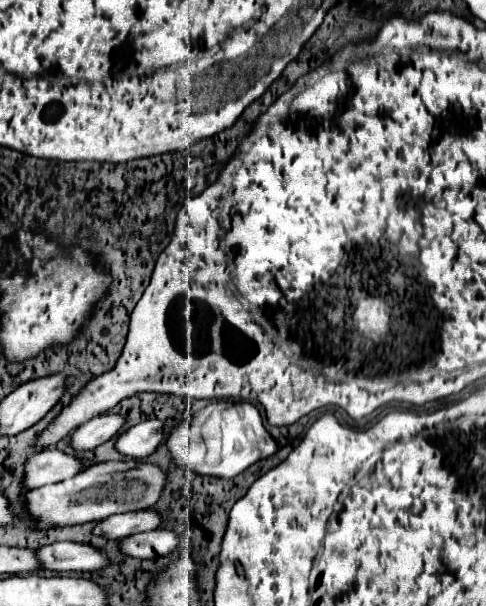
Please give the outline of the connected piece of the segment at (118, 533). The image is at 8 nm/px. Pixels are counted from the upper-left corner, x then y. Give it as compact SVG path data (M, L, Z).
M140 510L140 512L124 512L124 514L110 516L98 522L92 534L102 536L106 540L120 540L128 534L148 532L158 526L160 526L160 516L152 514L152 510Z

